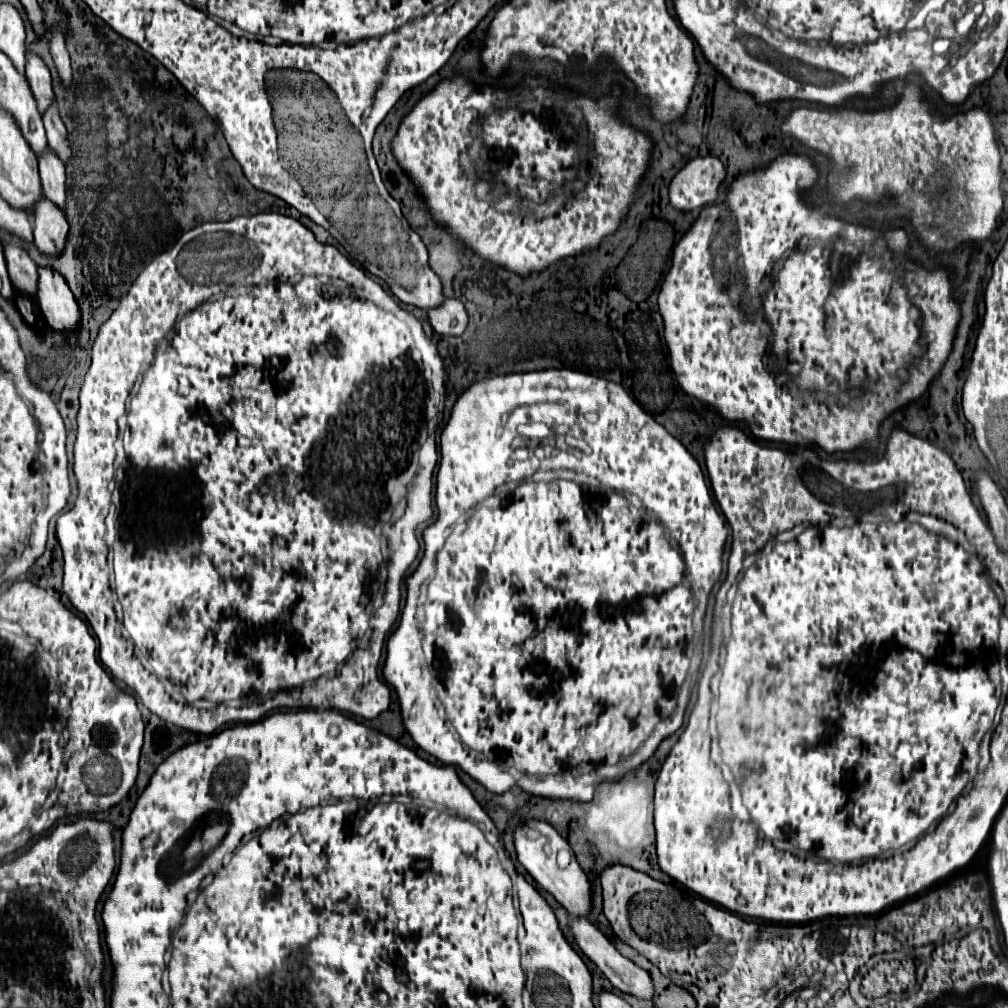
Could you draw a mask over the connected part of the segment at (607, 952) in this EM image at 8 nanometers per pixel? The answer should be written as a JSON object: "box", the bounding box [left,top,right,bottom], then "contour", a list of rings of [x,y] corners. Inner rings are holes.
{"box":[570,917,654,1001],"contour":[[[570,917],[570,929],[572,929],[580,949],[598,965],[598,969],[608,977],[608,981],[614,985],[614,989],[618,989],[620,993],[628,993],[628,995],[632,995],[636,999],[644,999],[644,1001],[652,1001],[654,999],[654,983],[652,983],[650,975],[644,969],[640,969],[638,965],[634,965],[630,959],[622,957],[614,949],[614,945],[588,919]]]}

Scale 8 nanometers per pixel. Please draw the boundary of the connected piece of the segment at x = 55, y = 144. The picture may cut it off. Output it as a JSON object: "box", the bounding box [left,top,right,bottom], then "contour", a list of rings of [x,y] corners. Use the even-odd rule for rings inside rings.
{"box":[44,105,70,165],"contour":[[[52,105],[46,113],[44,113],[44,127],[46,127],[46,135],[48,135],[48,145],[50,149],[60,157],[60,161],[66,165],[68,157],[70,157],[70,143],[68,143],[68,131],[64,127],[64,123],[58,117],[56,105]]]}

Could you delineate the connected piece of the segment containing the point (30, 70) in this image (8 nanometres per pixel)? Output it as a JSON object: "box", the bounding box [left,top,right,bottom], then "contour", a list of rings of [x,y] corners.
{"box":[26,53,54,115],"contour":[[[28,53],[26,59],[28,59],[26,61],[28,85],[30,85],[30,91],[32,91],[34,99],[36,99],[38,111],[42,115],[44,109],[48,109],[52,105],[52,99],[54,99],[52,85],[50,85],[50,71],[36,53]]]}

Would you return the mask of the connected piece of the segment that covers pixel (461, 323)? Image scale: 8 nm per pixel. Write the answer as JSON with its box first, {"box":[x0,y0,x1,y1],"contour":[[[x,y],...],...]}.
{"box":[428,299,468,335],"contour":[[[446,299],[442,309],[428,311],[428,317],[440,335],[462,335],[468,327],[468,313],[458,299]]]}

